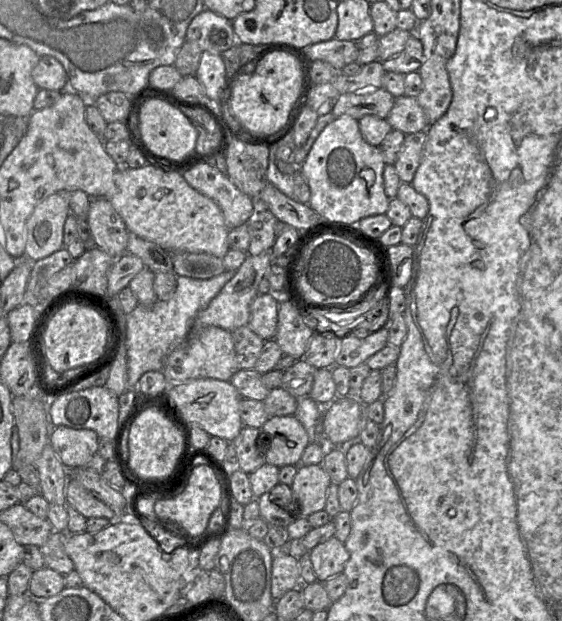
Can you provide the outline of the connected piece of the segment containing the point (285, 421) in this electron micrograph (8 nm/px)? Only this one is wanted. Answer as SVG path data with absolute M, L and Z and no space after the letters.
M295 415L270 416L261 427L260 440L265 461L278 468L300 465L302 453L309 444L308 433Z

